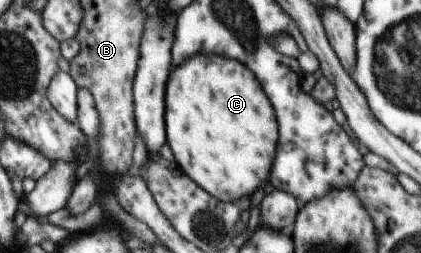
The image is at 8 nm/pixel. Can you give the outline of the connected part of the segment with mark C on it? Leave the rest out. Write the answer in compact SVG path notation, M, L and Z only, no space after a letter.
M194 55L182 65L174 67L166 83L166 135L178 167L204 191L218 201L228 203L254 195L254 189L270 181L274 149L279 127L274 119L272 103L268 103L256 76L242 63L216 55Z

